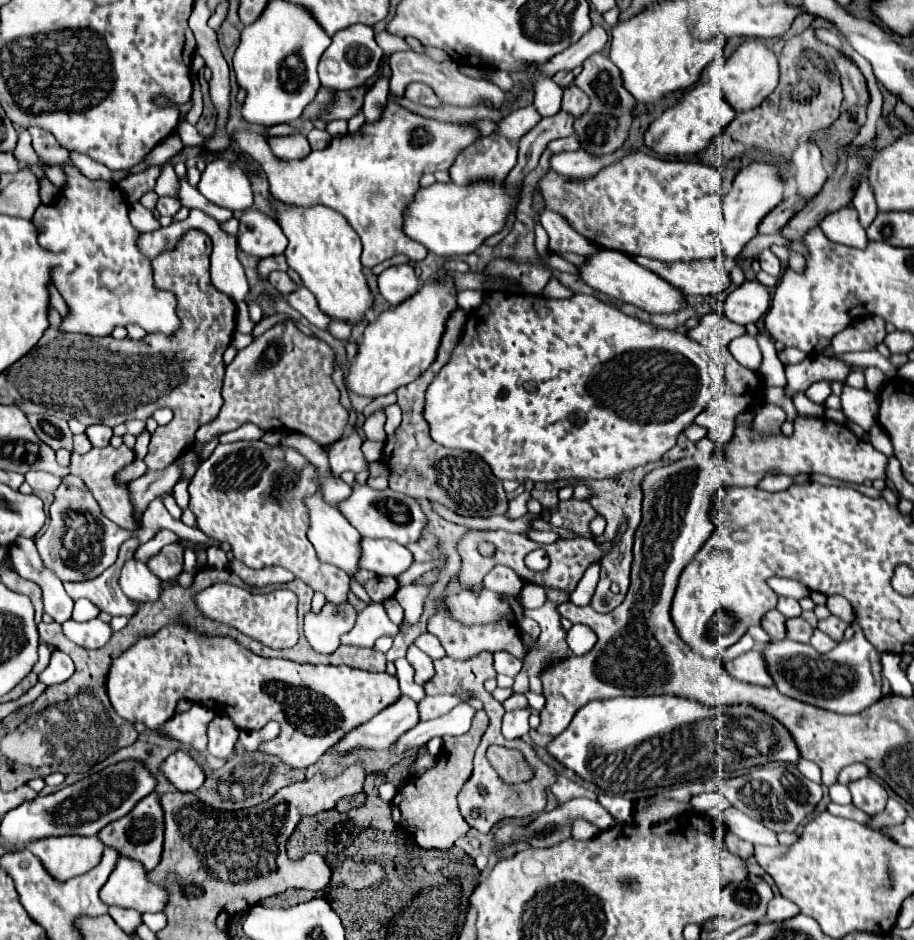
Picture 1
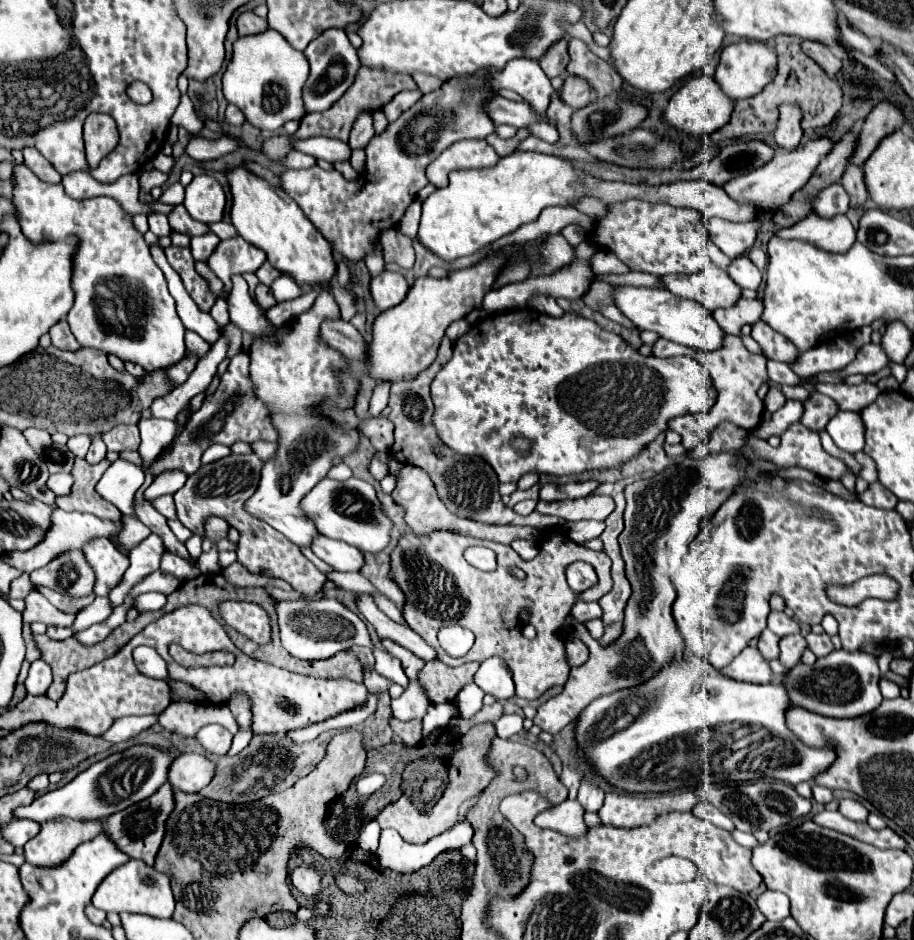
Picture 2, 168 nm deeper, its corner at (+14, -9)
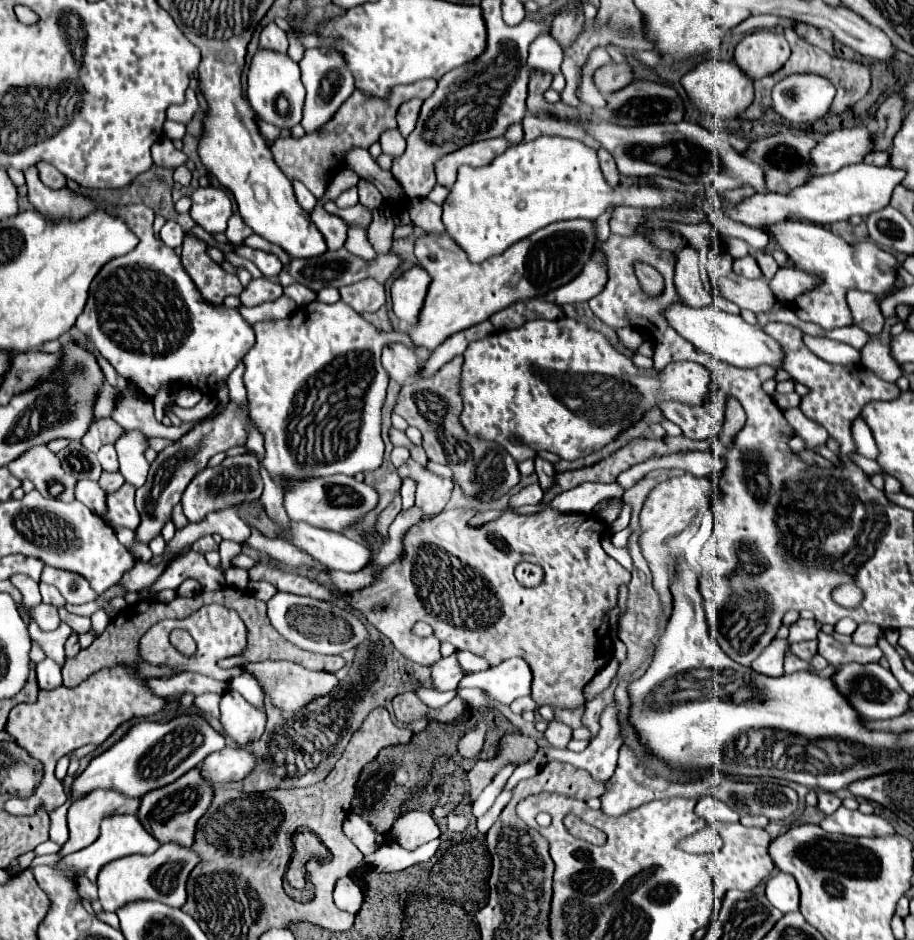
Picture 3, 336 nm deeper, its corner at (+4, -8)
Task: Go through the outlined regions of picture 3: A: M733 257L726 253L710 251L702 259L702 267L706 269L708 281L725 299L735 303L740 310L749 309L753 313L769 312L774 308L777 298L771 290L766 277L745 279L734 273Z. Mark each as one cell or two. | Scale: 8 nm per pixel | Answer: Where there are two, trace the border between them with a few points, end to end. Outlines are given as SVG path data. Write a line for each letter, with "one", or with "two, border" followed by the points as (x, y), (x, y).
A: one

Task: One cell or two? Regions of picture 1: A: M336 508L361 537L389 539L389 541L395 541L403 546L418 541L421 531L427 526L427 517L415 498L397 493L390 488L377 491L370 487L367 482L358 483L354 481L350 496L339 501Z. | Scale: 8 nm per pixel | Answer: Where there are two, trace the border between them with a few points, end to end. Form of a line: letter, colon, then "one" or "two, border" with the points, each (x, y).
A: one

